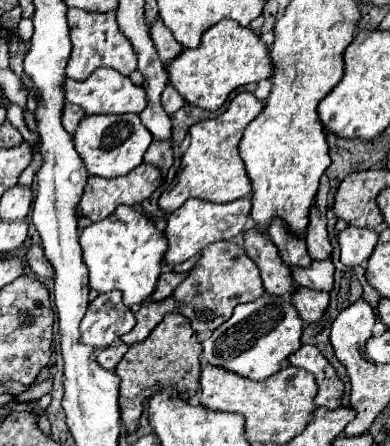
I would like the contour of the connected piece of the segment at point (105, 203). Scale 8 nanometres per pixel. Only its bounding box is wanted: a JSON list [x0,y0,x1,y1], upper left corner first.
[80,164,162,222]

